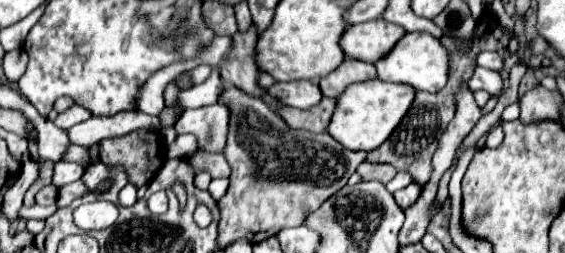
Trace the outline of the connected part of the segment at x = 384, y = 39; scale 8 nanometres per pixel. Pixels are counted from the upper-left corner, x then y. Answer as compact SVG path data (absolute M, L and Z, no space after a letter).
M384 19L358 23L350 25L342 35L342 49L352 59L376 63L384 59L404 35L406 31L402 27Z

